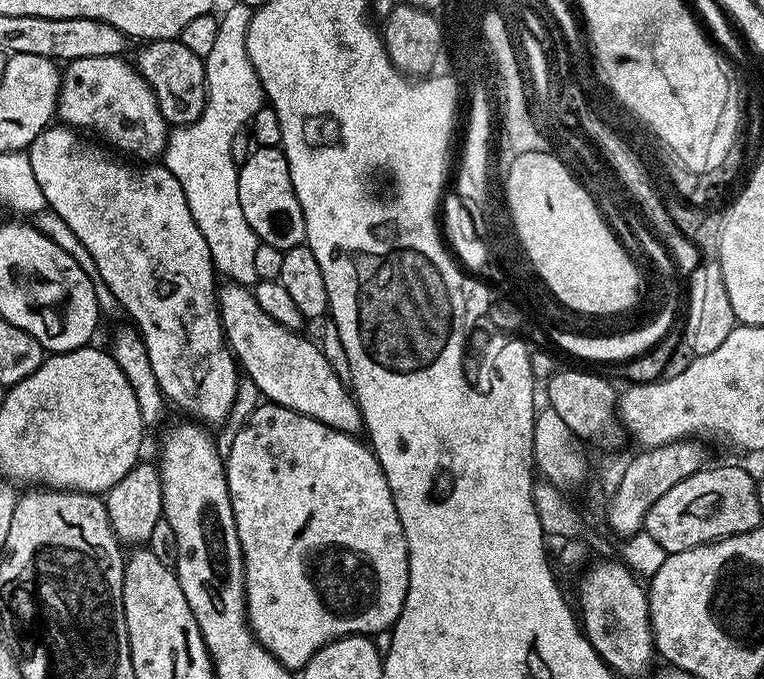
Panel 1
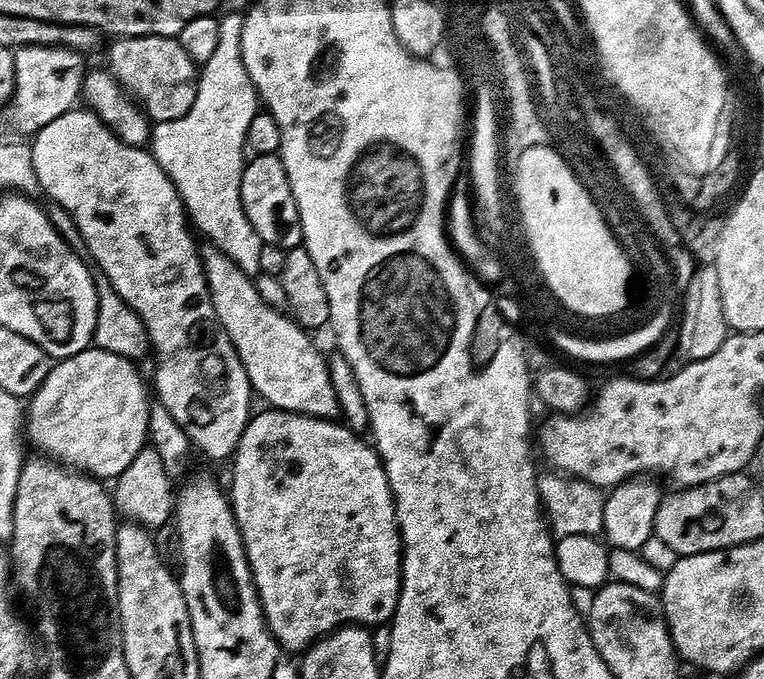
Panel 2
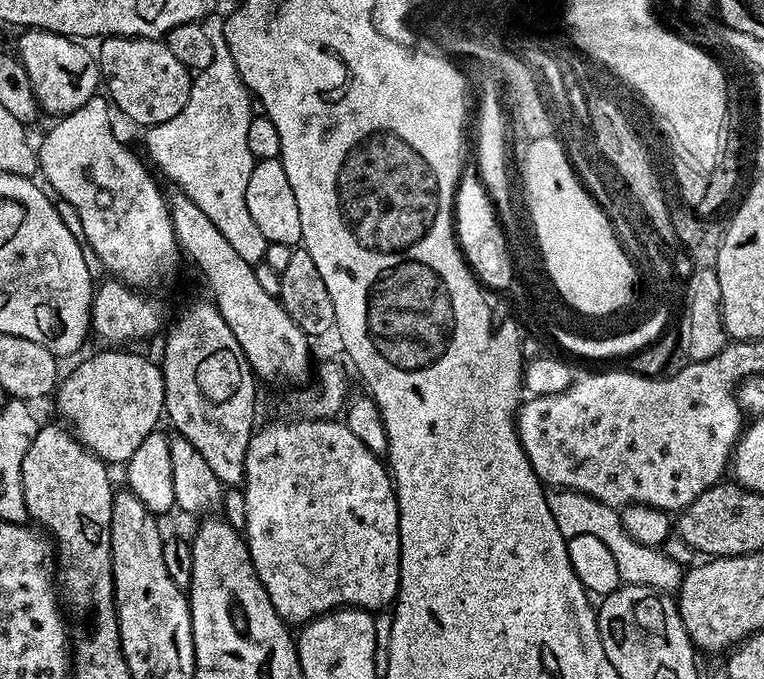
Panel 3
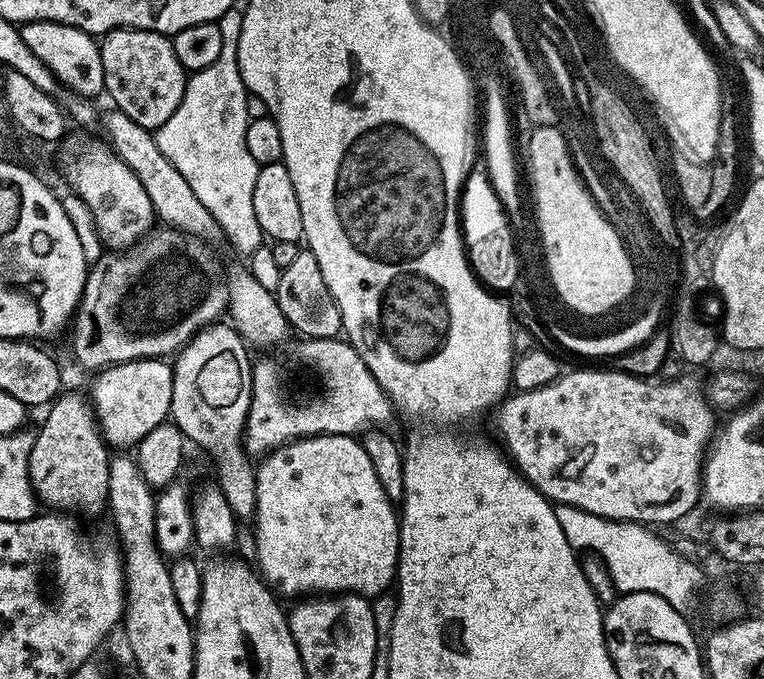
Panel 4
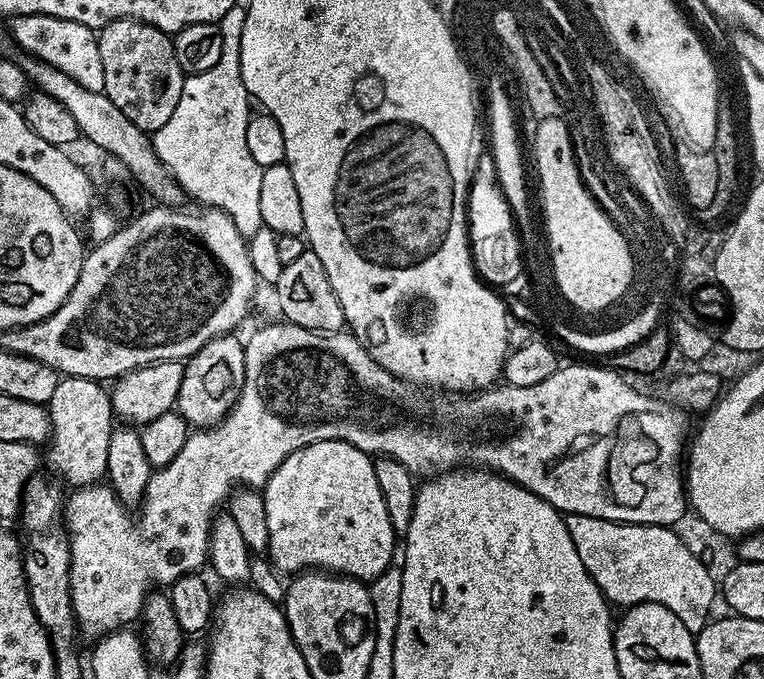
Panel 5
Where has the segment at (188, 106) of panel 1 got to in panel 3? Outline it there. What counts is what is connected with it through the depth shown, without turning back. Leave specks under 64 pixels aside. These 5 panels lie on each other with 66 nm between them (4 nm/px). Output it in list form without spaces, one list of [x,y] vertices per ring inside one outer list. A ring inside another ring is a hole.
[[[109,36],[101,39],[99,44],[98,63],[102,84],[105,89],[108,87],[106,96],[114,105],[115,111],[117,108],[122,115],[129,116],[136,124],[151,126],[170,122],[170,118],[174,118],[174,114],[178,114],[182,106],[186,106],[192,89],[193,73],[186,66],[182,66],[178,58],[174,58],[174,50],[170,50],[170,46],[163,39],[151,36]]]

